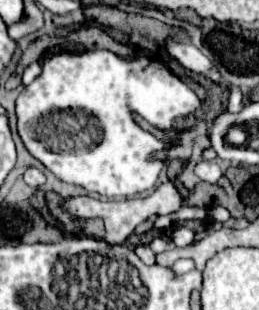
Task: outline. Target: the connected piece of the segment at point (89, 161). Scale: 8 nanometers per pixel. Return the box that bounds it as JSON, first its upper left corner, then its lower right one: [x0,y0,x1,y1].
[16,50,200,198]

